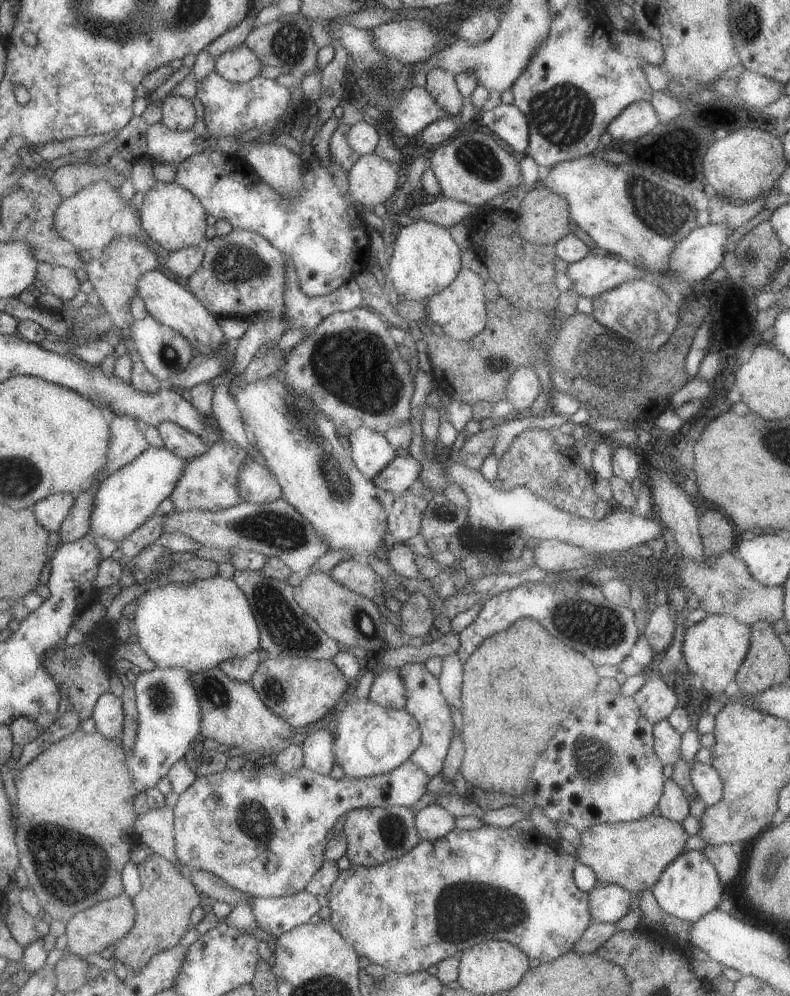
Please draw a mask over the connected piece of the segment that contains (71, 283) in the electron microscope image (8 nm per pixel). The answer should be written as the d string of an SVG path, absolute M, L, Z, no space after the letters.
M38 262L36 266L38 278L48 292L61 300L73 298L80 290L80 282L69 267L53 266L48 262Z

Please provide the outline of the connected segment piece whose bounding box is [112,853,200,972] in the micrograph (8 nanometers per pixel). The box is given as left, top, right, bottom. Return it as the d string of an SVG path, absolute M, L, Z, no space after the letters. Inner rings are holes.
M153 853L136 865L140 876L139 892L132 898L135 911L133 926L129 932L116 940L112 956L121 962L128 972L140 971L156 953L179 944L187 932L189 913L199 905L196 886L179 873L177 864Z

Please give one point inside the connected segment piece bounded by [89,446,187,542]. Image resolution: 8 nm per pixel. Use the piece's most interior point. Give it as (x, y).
(124, 500)

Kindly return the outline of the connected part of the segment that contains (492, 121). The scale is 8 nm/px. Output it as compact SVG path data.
M500 103L480 115L479 121L493 136L503 140L511 150L525 154L529 140L528 122L515 105Z

